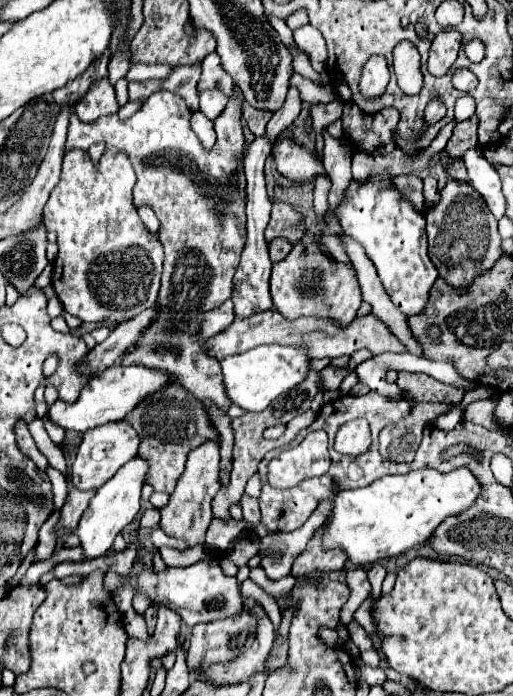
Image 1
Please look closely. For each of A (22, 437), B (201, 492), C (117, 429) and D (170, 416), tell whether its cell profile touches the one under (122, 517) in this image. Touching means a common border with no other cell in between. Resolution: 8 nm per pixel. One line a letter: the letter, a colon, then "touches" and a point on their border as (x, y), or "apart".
A: apart
B: apart
C: touches (115, 472)
D: touches (148, 465)

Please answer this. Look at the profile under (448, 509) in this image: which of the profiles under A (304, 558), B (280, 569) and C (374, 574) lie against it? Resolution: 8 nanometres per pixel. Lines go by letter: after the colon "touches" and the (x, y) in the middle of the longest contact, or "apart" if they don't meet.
A: touches (333, 548)
B: touches (331, 507)
C: touches (373, 563)

